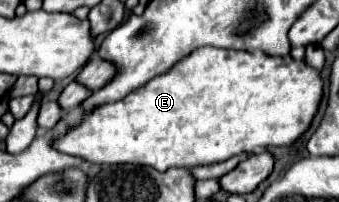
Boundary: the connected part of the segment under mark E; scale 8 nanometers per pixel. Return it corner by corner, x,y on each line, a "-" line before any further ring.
203,46
183,58
173,70
153,78
123,100
105,104
85,116
77,128
57,140
55,148
71,156
81,156
91,164
141,164
153,166
161,172
167,168
217,164
241,154
251,156
269,146
291,146
309,130
321,98
323,76
305,60

